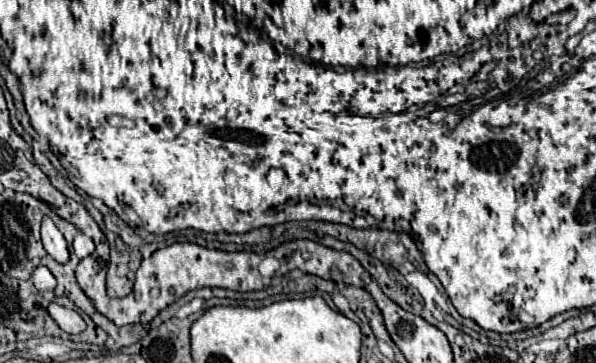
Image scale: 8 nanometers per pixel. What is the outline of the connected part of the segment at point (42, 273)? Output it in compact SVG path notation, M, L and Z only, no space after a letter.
M45 266L37 267L31 279L39 291L53 291L57 285L55 277Z

